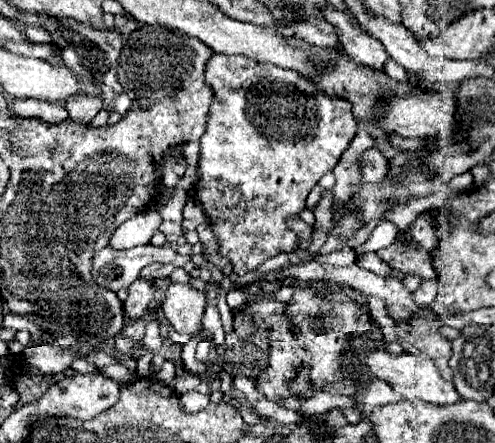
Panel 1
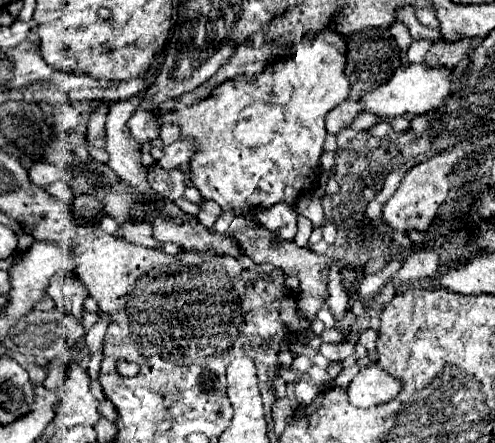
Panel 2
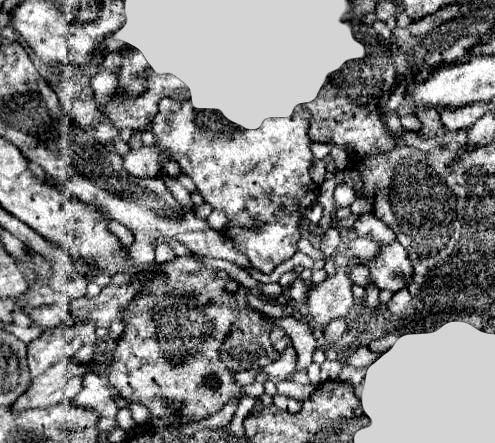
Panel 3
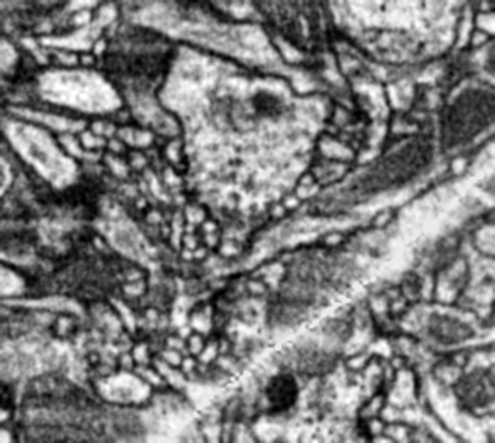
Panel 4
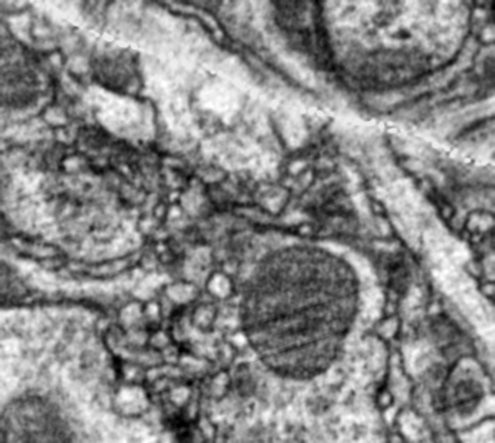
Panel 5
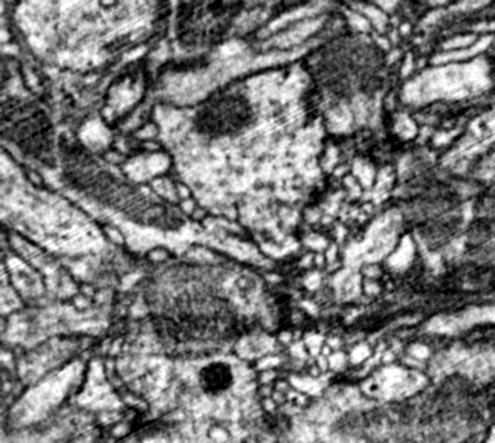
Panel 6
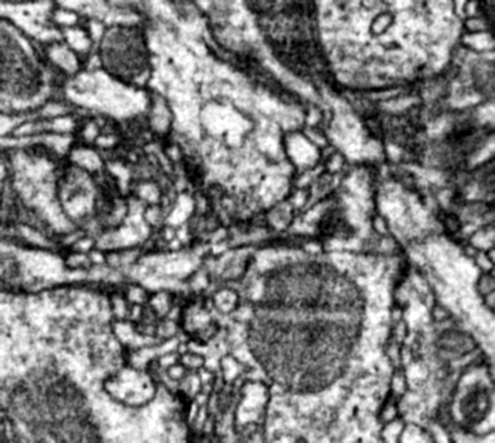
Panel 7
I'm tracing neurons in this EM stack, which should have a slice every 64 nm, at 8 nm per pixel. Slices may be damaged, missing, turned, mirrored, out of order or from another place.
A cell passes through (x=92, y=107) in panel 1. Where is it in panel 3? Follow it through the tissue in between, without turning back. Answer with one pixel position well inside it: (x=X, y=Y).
(x=430, y=117)

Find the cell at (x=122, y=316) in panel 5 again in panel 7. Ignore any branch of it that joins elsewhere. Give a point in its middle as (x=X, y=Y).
(x=135, y=295)

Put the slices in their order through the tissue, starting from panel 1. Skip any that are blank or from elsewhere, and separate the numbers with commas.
1, 3, 6, 4, 2, 7, 5

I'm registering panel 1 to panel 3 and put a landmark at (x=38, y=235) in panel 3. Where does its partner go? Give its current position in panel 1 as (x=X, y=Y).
(x=470, y=234)

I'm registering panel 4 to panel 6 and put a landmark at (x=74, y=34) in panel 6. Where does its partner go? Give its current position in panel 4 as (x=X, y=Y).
(x=418, y=22)

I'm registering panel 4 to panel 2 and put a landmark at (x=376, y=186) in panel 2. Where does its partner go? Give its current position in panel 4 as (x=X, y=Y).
(x=127, y=190)

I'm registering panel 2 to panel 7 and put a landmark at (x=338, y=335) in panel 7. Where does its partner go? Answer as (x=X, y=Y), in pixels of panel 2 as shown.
(x=151, y=331)

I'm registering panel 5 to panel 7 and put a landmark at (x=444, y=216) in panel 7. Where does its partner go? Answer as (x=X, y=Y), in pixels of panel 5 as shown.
(x=440, y=200)

